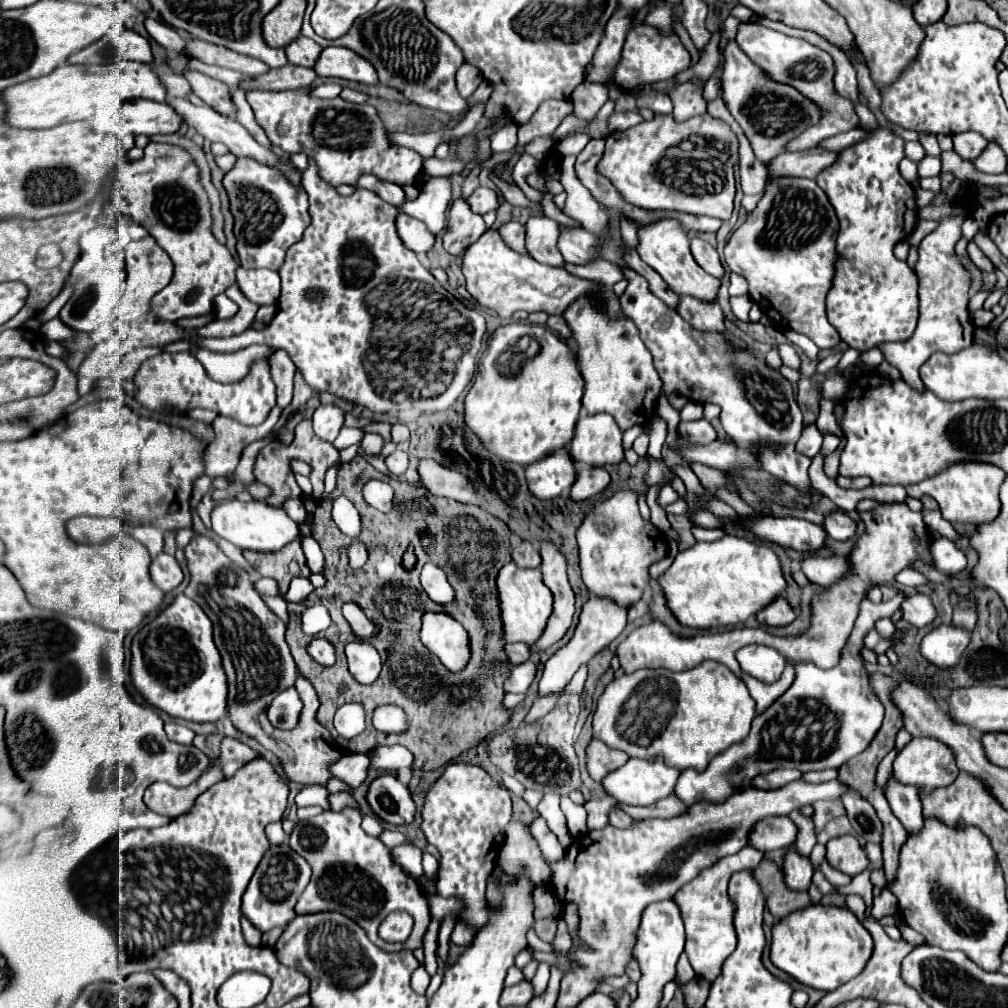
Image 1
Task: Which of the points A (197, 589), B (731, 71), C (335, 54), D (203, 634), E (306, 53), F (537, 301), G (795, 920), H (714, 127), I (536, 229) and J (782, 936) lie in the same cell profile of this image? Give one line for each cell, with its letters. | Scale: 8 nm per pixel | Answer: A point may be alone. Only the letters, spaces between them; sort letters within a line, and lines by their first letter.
A
B
C
D
E
F
G J
H
I

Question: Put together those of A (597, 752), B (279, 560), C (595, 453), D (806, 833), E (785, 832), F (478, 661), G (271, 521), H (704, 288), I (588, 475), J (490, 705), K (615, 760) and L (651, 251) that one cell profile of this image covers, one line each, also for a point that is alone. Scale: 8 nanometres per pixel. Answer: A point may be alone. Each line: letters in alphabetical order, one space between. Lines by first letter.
A K
B
C
D
E
F J
G
H L
I

